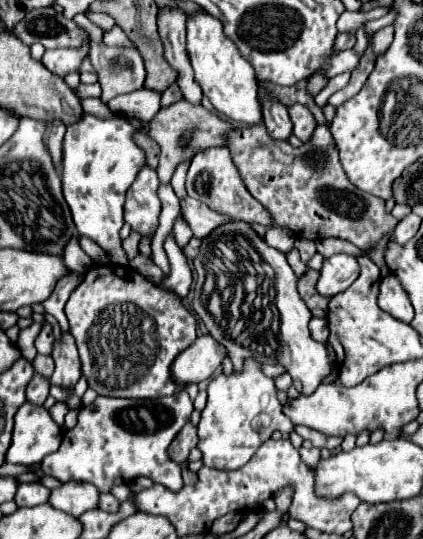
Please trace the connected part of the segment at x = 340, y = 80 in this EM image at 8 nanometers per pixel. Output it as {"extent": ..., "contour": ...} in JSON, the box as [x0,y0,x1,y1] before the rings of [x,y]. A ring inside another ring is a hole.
{"extent":[318,73,350,101],"contour":[[[340,73],[340,75],[336,75],[336,77],[332,77],[330,81],[328,81],[328,87],[318,95],[318,97],[322,97],[324,101],[332,95],[332,93],[336,93],[336,91],[340,91],[340,89],[344,89],[346,85],[348,85],[348,81],[350,81],[350,73]]]}

